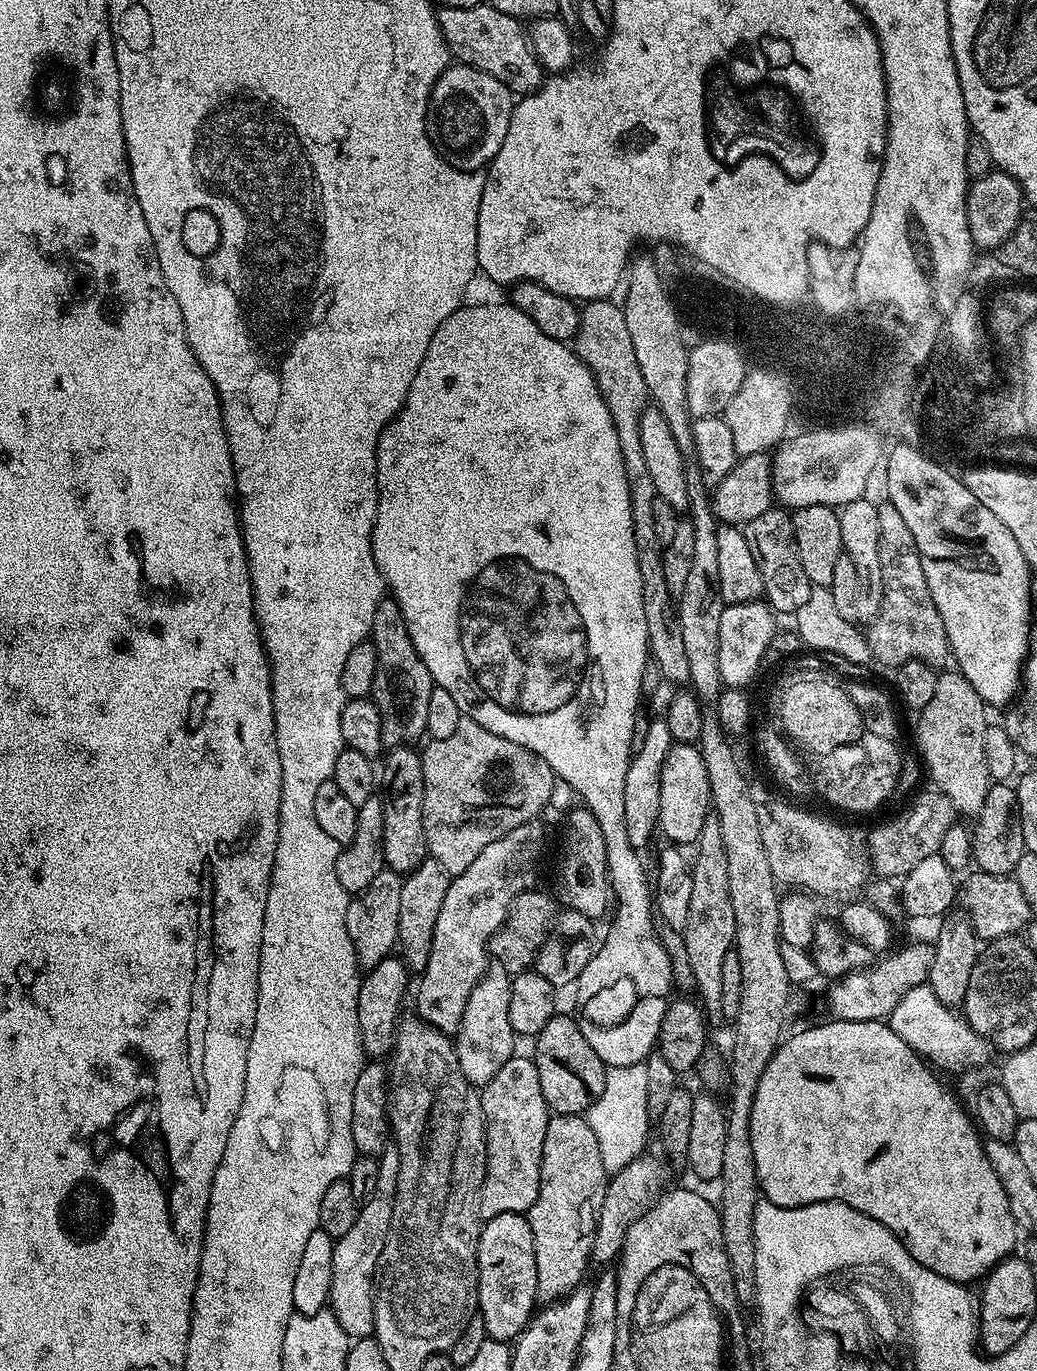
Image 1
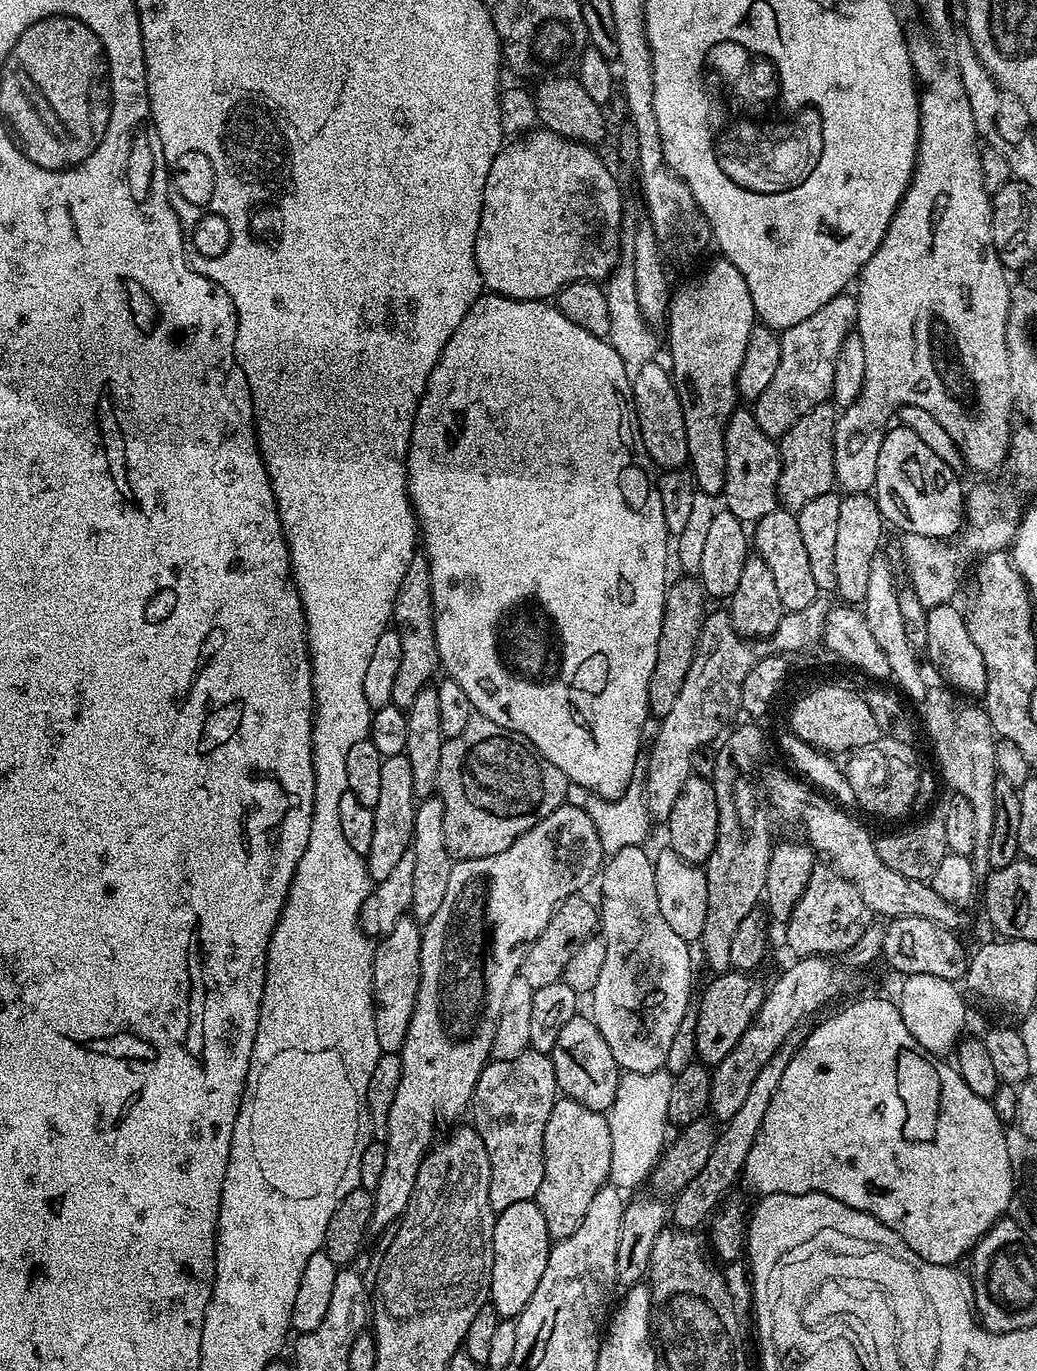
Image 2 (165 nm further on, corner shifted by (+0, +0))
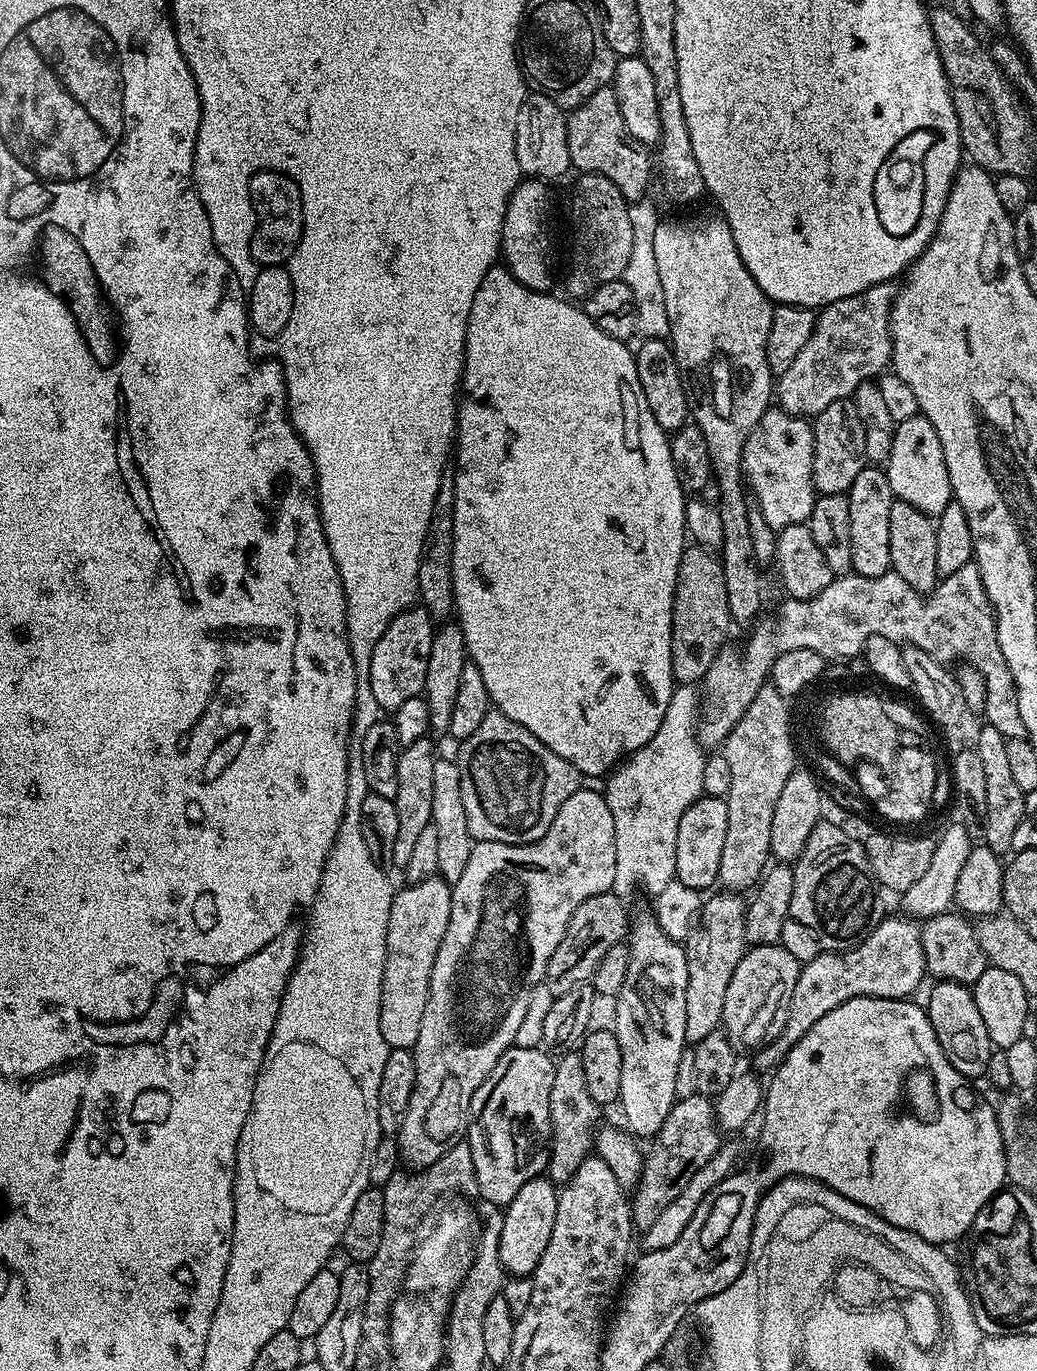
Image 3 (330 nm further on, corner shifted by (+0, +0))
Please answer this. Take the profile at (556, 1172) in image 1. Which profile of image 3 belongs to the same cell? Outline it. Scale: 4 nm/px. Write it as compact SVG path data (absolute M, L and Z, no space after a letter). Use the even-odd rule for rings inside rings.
M579 1051L563 1053L555 1065L554 1082L550 1085L552 1153L548 1159L546 1175L553 1184L563 1186L576 1173L578 1166L582 1166L584 1159L593 1155L602 1108L594 1102L594 1098L590 1098L590 1090L586 1090L585 1067L582 1066Z

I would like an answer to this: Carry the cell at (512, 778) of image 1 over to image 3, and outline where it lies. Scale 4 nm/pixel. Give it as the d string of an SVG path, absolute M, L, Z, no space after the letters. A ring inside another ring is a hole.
M490 710L486 718L478 725L478 730L470 734L459 745L460 753L454 756L456 765L462 774L462 802L466 805L466 822L470 825L473 841L489 840L503 844L533 844L541 840L550 830L562 802L570 798L582 787L582 777L566 758L558 758L554 750L550 750L526 726L514 722L514 718L506 718L506 714Z

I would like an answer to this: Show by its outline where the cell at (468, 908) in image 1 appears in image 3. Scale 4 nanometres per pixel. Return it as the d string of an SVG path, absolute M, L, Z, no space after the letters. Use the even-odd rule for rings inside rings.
M582 786L574 794L570 794L570 798L566 798L566 802L562 802L562 806L558 810L558 814L554 818L554 822L550 826L550 830L546 830L546 834L541 840L534 841L533 844L503 844L502 842L490 842L489 840L478 840L472 845L472 853L470 854L470 862L466 862L466 870L462 870L462 878L458 878L458 882L452 885L452 901L450 902L450 926L446 926L446 934L442 937L442 946L438 946L438 958L434 958L434 970L430 974L430 990L426 998L426 1011L422 1014L422 1030L418 1033L418 1042L416 1047L411 1049L414 1058L414 1066L416 1067L416 1081L414 1082L414 1094L410 1094L410 1102L406 1106L406 1114L402 1118L402 1126L398 1133L400 1159L409 1169L419 1170L428 1168L434 1162L438 1162L438 1158L442 1158L442 1154L446 1154L456 1144L461 1143L468 1134L468 1122L472 1110L472 1099L478 1090L478 1086L482 1086L482 1082L486 1082L486 1078L490 1074L490 1070L494 1070L494 1066L498 1062L498 1058L502 1058L502 1054L507 1048L513 1047L516 1043L516 1035L518 1034L518 1025L522 1023L522 1018L526 1014L526 1006L530 1006L530 994L534 990L534 986L538 986L545 979L547 974L548 963L554 950L558 949L558 944L562 942L563 936L566 934L567 927L570 924L571 915L578 906L582 905L588 898L593 898L594 894L602 894L603 892L612 891L612 883L614 882L614 870L616 869L616 855L614 854L614 814L610 814L610 806L606 802L603 791Z

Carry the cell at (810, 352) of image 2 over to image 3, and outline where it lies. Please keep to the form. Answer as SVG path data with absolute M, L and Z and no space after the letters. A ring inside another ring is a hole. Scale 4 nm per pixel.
M892 282L875 284L865 292L819 309L810 342L802 346L790 370L779 373L779 407L791 416L814 418L830 402L849 399L859 384L879 377L892 363L890 318L897 291Z

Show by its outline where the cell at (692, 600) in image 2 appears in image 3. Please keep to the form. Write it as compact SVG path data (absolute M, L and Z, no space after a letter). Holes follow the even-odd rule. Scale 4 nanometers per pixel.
M689 543L682 554L682 562L678 562L678 578L676 579L676 593L674 594L674 610L672 611L672 673L676 679L676 684L694 684L699 685L703 681L705 674L714 666L714 658L729 643L728 628L733 627L732 615L730 615L730 606L726 602L726 574L722 572L722 562L719 555L713 549L703 548L701 544Z

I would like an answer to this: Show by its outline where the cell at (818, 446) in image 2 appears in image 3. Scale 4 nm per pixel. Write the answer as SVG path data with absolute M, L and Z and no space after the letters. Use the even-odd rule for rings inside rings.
M852 399L830 402L830 406L826 406L826 410L822 410L814 417L812 433L814 434L814 486L817 493L821 496L839 492L847 494L854 483L854 478L869 463L866 454L866 430L862 426L862 418L858 418L858 410Z

